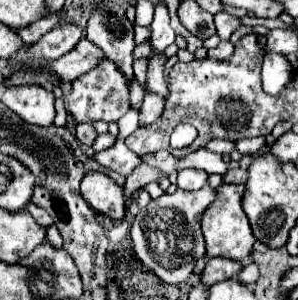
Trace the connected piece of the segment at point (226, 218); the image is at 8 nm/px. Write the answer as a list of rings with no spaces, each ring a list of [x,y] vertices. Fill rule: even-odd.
[[[224,183],[222,187],[216,189],[214,203],[204,211],[202,233],[204,233],[204,239],[206,239],[206,255],[208,257],[226,257],[226,259],[242,261],[246,255],[252,253],[256,239],[254,239],[252,229],[248,225],[246,213],[242,211],[242,205],[240,205],[244,189],[246,189],[244,183],[240,183],[240,185]]]

